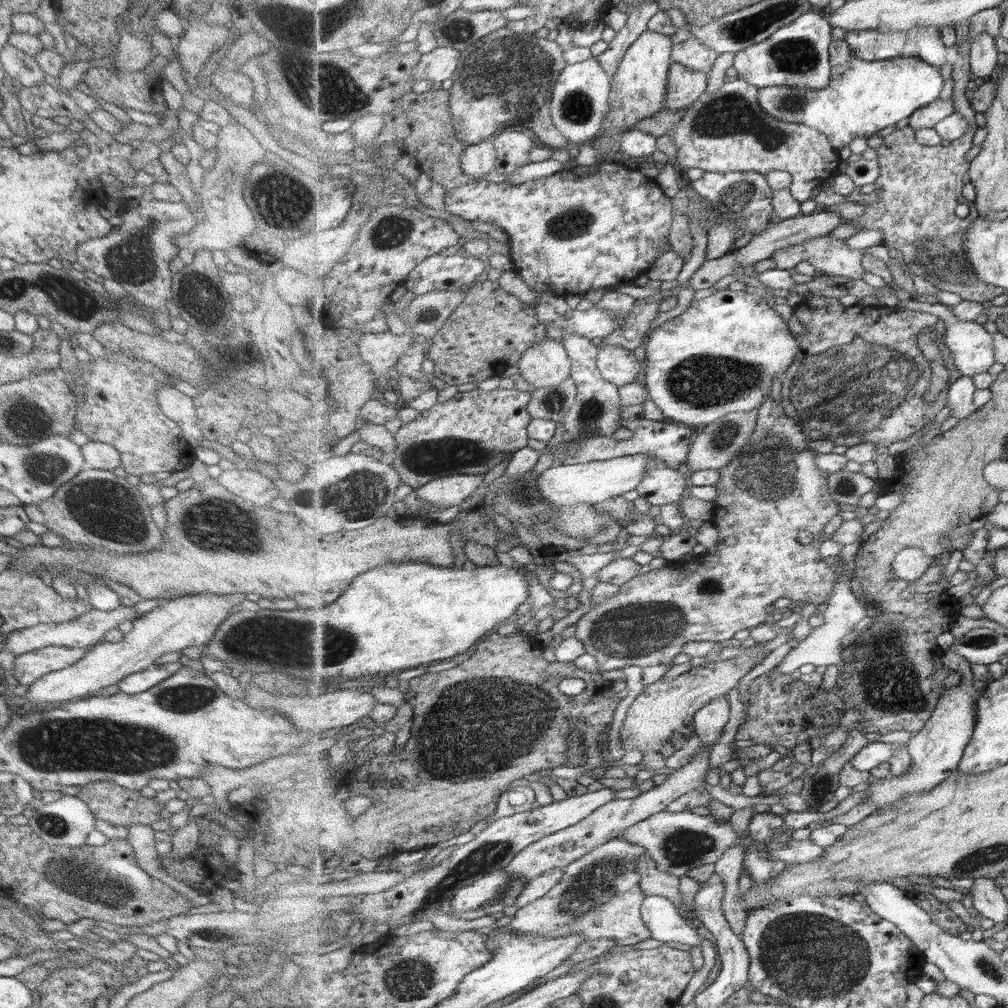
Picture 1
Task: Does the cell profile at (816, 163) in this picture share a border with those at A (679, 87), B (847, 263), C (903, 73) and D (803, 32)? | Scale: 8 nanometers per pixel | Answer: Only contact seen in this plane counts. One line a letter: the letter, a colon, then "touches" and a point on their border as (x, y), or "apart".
A: touches (696, 99)
B: apart
C: touches (794, 122)
D: touches (748, 82)

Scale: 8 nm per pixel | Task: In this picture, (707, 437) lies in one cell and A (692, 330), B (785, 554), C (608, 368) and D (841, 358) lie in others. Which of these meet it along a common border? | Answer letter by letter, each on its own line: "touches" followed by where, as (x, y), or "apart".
A: touches (728, 414)
B: touches (745, 443)
C: apart
D: apart

